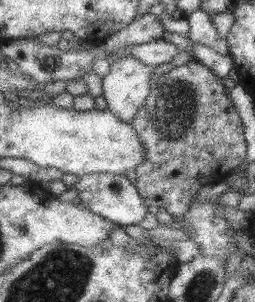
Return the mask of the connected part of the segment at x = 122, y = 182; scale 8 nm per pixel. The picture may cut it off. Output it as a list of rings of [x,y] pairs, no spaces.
[[[115,173],[81,175],[78,177],[77,183],[70,188],[78,191],[78,198],[85,207],[120,226],[137,225],[149,213],[146,200],[143,200],[143,196],[139,194],[139,188],[125,175],[115,175]]]

